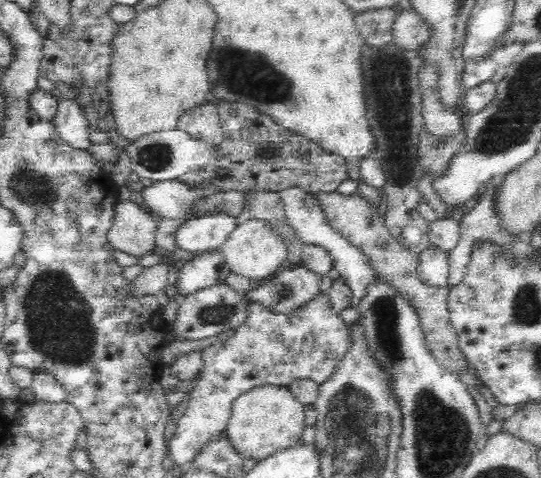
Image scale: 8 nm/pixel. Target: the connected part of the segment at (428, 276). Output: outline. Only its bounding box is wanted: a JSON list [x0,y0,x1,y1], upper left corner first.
[417,244,449,286]

